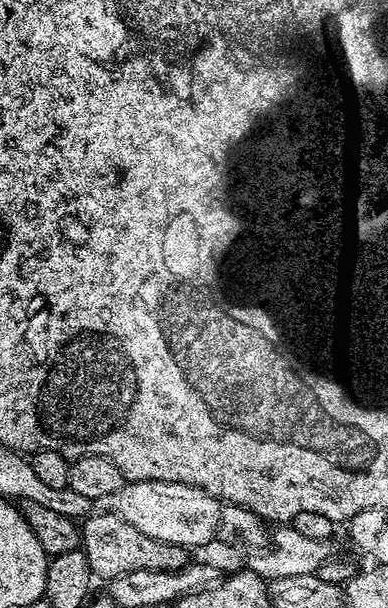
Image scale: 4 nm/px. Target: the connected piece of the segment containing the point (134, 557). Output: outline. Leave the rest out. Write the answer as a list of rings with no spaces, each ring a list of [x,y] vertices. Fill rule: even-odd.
[[[95,511],[85,517],[80,524],[80,548],[86,553],[91,573],[103,578],[128,574],[132,570],[175,572],[192,560],[191,553],[184,546],[148,538],[148,534],[140,534],[136,526],[128,526],[128,522],[124,522],[116,512]]]

